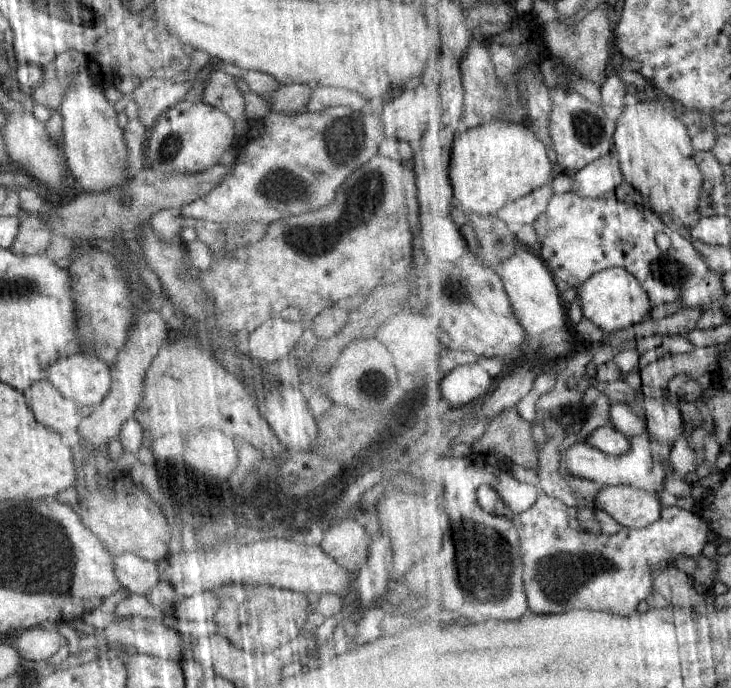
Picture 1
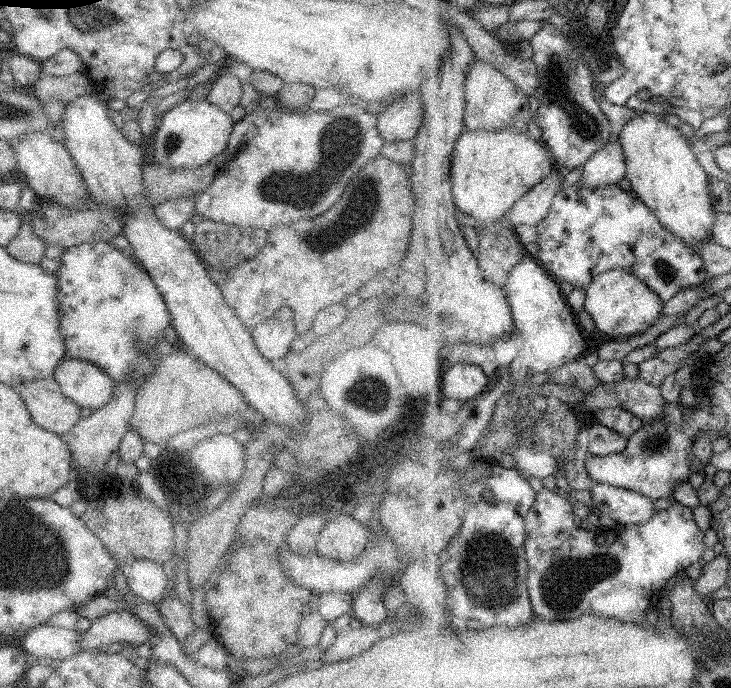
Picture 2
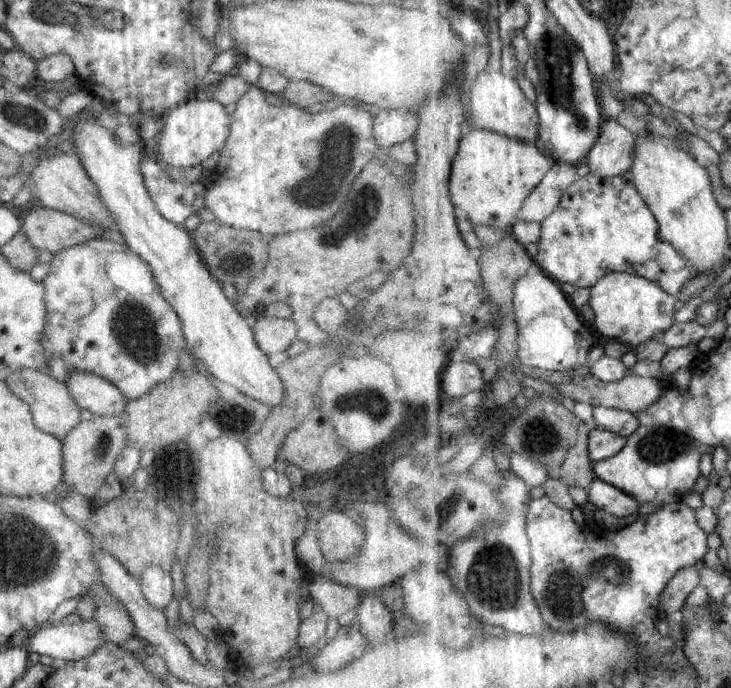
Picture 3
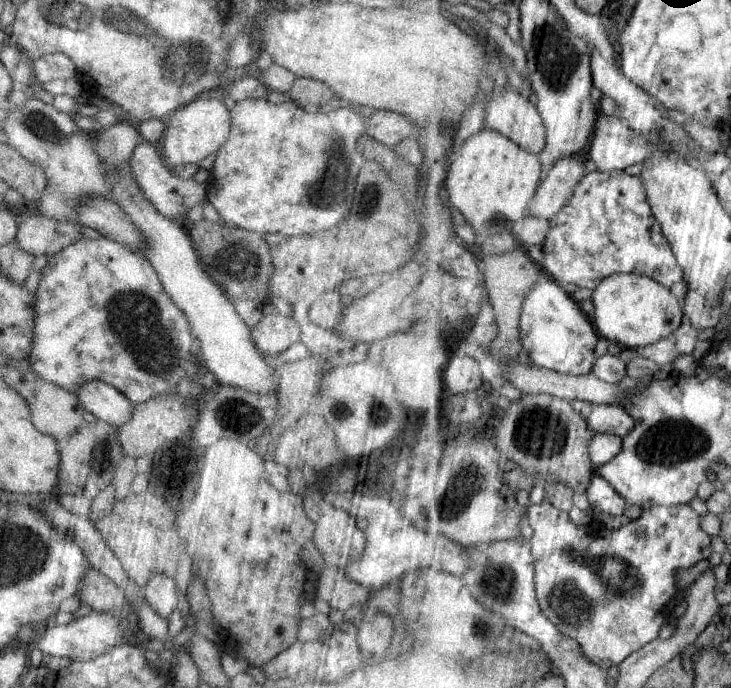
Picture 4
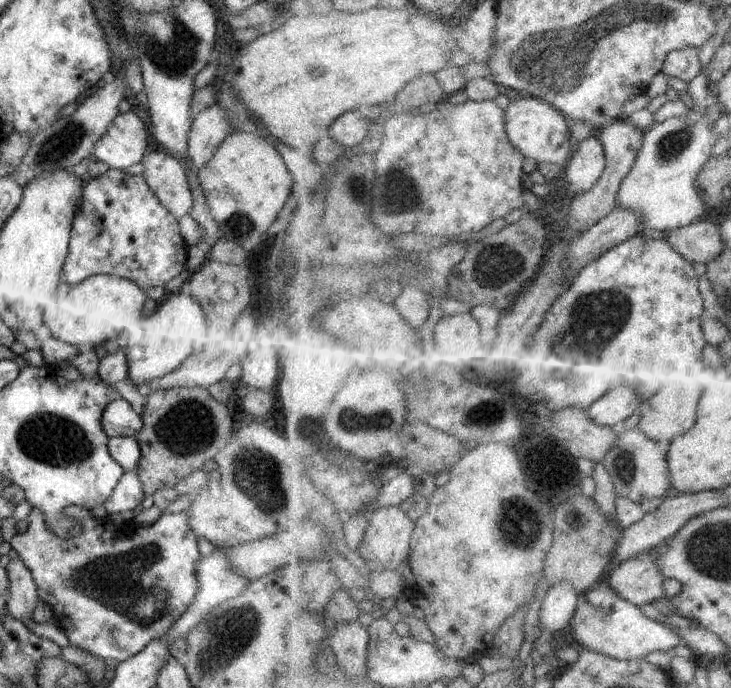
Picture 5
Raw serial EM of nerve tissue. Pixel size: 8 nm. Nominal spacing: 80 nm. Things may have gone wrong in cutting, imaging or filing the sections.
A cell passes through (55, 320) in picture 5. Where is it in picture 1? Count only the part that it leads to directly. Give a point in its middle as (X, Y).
(614, 299)

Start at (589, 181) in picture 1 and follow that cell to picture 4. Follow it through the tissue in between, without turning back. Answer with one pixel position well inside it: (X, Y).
(615, 148)

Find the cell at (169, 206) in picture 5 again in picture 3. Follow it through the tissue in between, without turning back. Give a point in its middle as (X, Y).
(541, 203)

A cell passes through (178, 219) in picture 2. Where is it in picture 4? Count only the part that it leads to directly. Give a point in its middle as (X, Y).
(171, 196)

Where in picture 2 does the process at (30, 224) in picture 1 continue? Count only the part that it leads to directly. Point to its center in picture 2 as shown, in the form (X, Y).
(25, 247)

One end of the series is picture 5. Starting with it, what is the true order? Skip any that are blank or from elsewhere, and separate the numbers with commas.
5, 4, 3, 2, 1

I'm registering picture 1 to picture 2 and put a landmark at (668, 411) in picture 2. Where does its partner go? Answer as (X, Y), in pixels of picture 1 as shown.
(668, 411)

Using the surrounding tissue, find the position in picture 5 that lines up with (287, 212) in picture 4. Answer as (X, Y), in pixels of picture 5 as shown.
(448, 213)

